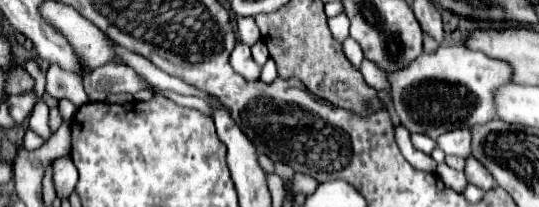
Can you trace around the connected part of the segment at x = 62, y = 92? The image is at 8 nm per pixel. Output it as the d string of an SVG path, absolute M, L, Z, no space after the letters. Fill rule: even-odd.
M52 65L48 69L48 73L46 73L46 79L48 79L46 91L52 97L56 97L56 99L68 97L76 107L80 107L80 105L84 105L88 101L88 95L86 95L86 91L82 87L82 79L76 73L66 71L60 65Z

